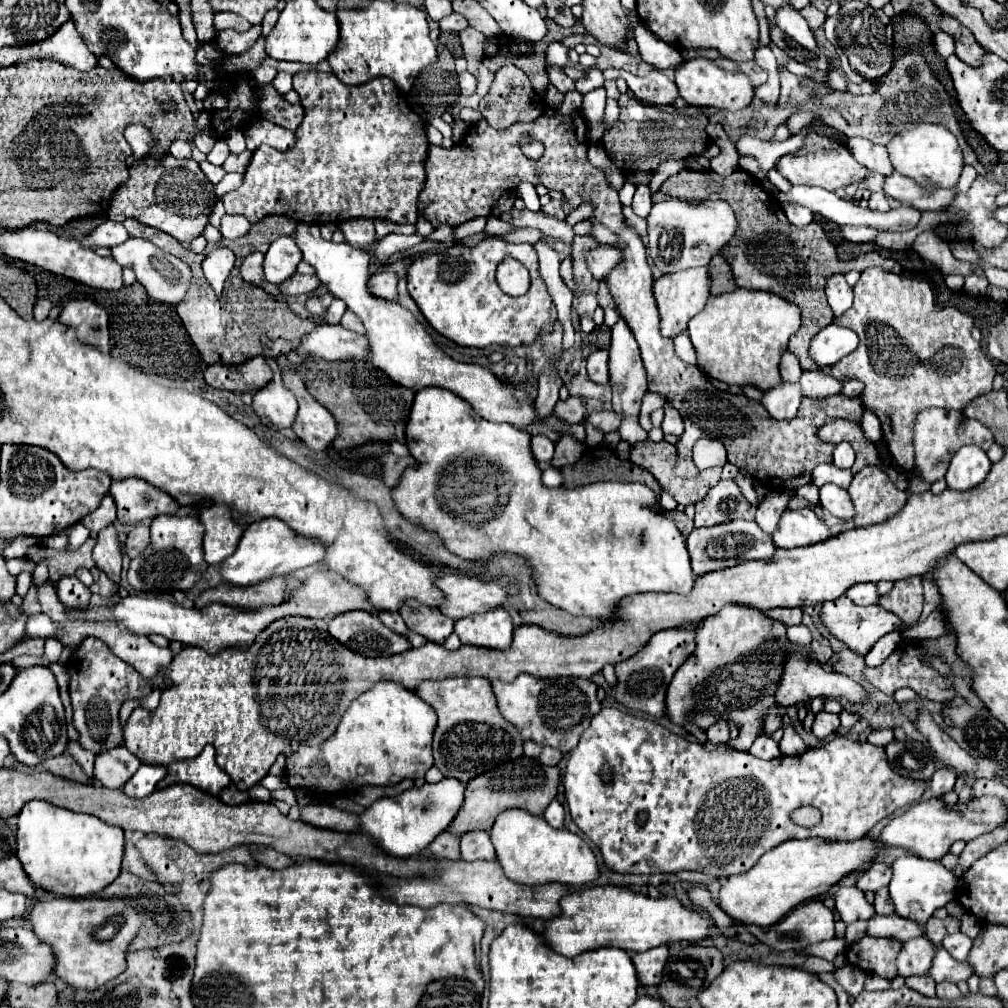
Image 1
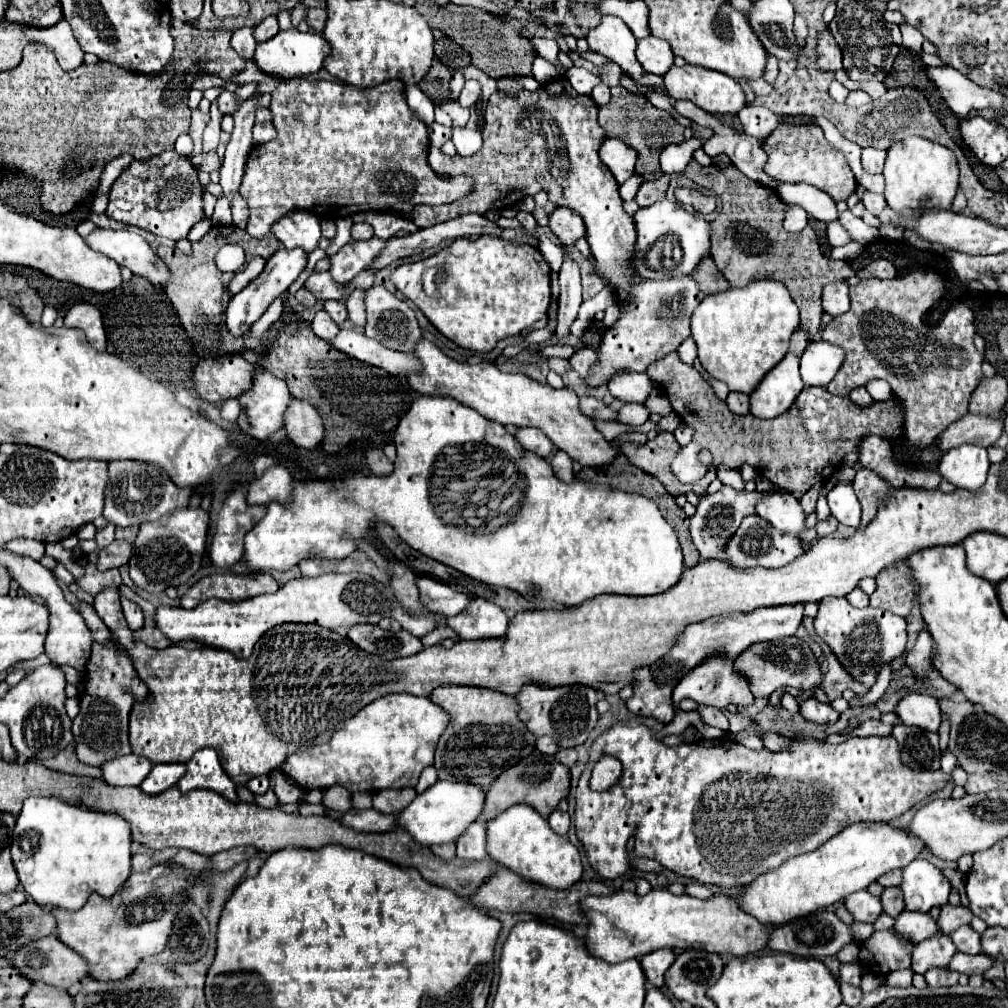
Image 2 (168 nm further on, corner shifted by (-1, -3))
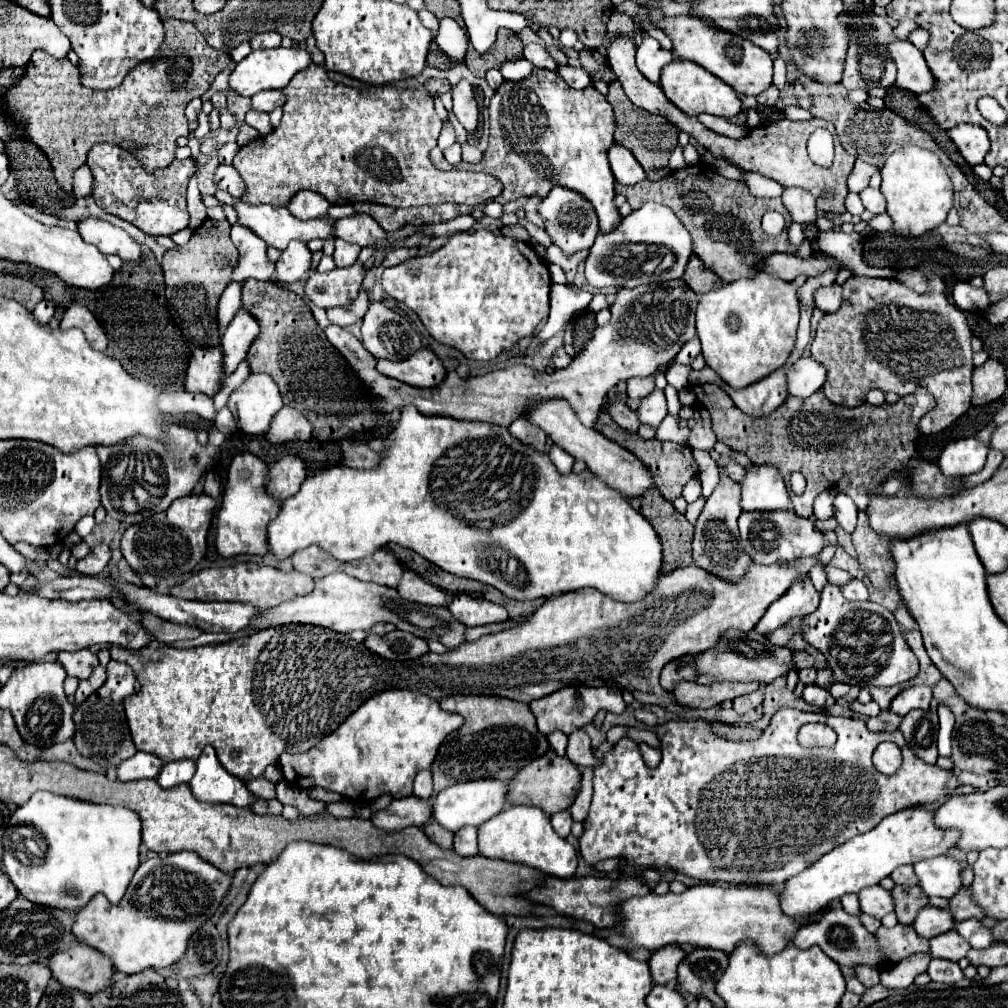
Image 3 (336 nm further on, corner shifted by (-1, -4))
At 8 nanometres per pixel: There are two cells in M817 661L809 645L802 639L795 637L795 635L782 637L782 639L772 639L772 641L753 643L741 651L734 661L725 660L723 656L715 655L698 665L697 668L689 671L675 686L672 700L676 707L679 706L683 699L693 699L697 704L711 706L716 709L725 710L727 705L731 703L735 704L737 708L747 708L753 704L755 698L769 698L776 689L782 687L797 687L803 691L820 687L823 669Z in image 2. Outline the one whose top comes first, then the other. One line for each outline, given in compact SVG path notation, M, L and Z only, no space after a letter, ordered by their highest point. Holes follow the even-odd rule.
M793 635L782 637L782 639L753 643L741 651L733 662L734 671L747 680L753 696L769 698L776 689L782 687L797 687L803 691L820 687L823 669L817 661L809 645Z
M715 655L689 671L675 686L672 694L674 706L678 707L683 699L693 699L697 704L725 710L731 703L737 708L747 708L753 704L755 697L750 691L747 680L734 671L734 662L725 660L723 656Z

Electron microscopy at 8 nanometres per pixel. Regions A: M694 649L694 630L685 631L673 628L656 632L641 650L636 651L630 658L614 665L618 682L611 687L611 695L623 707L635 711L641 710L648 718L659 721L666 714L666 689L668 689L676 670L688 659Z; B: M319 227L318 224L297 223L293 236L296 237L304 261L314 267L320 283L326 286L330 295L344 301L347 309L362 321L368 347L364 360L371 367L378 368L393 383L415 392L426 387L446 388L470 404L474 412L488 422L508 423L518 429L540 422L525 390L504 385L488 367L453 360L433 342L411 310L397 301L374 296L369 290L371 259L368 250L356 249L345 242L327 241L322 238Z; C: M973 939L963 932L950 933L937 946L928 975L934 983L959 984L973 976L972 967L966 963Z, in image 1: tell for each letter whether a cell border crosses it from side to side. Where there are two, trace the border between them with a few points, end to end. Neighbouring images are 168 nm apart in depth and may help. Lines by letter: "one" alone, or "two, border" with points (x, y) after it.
A: one
B: one
C: two, border (940, 945), (955, 959), (965, 961)

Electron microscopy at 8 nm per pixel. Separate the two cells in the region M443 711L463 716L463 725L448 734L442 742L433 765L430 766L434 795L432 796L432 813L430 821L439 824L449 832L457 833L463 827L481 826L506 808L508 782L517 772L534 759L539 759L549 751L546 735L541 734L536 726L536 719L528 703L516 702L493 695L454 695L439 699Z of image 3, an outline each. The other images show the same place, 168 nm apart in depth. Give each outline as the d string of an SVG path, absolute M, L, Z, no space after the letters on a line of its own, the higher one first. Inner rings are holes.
M454 695L439 699L443 711L463 716L463 725L453 733L448 734L442 742L433 765L430 766L434 793L443 791L448 786L475 780L494 779L503 784L513 779L517 772L534 759L539 759L549 751L546 735L541 734L536 726L536 719L528 703L516 702L493 695Z
M494 779L475 780L448 786L443 791L436 792L432 796L430 821L454 833L462 831L463 827L469 825L479 827L506 808L507 790L507 786L503 782Z

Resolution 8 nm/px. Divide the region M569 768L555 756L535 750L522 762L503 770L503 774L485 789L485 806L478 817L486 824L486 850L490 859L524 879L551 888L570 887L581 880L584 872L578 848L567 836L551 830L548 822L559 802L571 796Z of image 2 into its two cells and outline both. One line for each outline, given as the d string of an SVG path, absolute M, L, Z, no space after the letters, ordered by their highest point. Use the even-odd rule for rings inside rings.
M535 750L532 755L522 759L522 762L503 770L503 774L499 775L499 778L489 788L485 789L485 806L478 820L486 824L497 815L503 813L503 811L506 811L506 809L509 809L510 806L515 806L519 803L530 805L539 815L548 819L551 813L556 811L559 802L571 796L569 791L571 785L569 768L560 763L555 756L545 755L539 750Z
M527 804L510 806L486 823L486 850L489 858L533 883L551 888L567 888L580 881L584 866L577 849L567 836L551 830L548 819Z

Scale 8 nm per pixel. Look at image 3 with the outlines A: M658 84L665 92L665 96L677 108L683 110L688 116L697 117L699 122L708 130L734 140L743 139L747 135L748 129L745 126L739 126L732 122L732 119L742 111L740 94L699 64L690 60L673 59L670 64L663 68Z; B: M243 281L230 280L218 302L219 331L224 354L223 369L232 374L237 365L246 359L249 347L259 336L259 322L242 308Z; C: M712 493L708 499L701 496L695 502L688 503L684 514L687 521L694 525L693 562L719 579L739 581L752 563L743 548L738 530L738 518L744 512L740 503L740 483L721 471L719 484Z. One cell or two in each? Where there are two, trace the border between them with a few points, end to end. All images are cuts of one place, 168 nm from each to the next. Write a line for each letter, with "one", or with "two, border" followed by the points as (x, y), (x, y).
A: two, border (696, 116), (701, 112), (705, 112), (731, 120)
B: two, border (241, 308), (231, 318), (223, 333)
C: two, border (707, 499), (700, 512), (694, 525)

